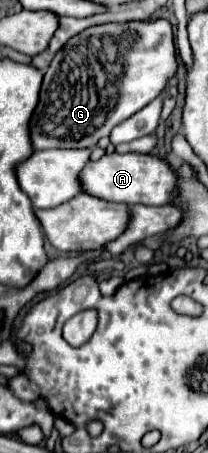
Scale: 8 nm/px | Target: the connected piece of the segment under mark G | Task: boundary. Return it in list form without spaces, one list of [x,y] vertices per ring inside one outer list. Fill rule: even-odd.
[[[156,19],[156,21],[148,21],[148,23],[138,23],[138,21],[130,21],[130,23],[106,23],[106,25],[98,25],[98,27],[90,27],[78,35],[74,35],[72,39],[68,39],[68,43],[54,55],[52,63],[46,69],[46,75],[42,79],[42,87],[40,87],[40,99],[38,105],[34,109],[34,119],[30,119],[30,141],[34,149],[92,149],[96,147],[100,137],[110,135],[112,127],[116,127],[118,123],[126,121],[128,117],[132,117],[136,111],[140,111],[142,107],[146,107],[154,97],[158,97],[162,93],[162,89],[166,87],[166,83],[174,77],[176,73],[176,51],[174,51],[174,35],[172,35],[172,25],[164,19]]]

